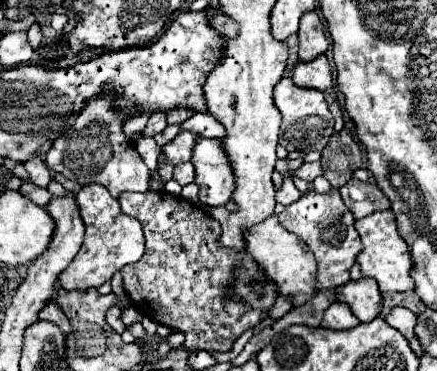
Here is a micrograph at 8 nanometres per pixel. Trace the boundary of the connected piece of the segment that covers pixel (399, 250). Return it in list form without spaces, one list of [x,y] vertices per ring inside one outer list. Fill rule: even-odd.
[[[392,210],[372,212],[372,214],[356,220],[354,226],[356,226],[356,232],[360,234],[362,246],[364,246],[360,256],[356,258],[356,262],[362,268],[362,274],[374,278],[382,292],[406,292],[406,290],[414,290],[414,280],[410,278],[412,260],[410,260],[406,242],[396,232],[394,212]]]

